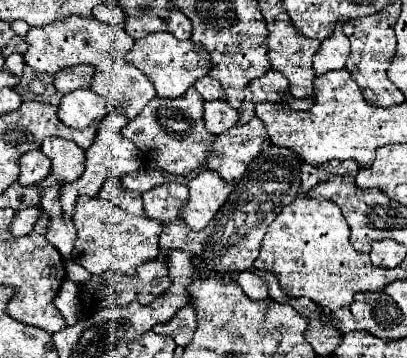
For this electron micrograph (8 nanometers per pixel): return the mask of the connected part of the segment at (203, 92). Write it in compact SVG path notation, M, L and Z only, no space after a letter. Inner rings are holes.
M204 76L200 80L196 80L194 88L200 92L200 96L204 100L222 100L224 98L224 88L218 80L214 80L212 76Z

